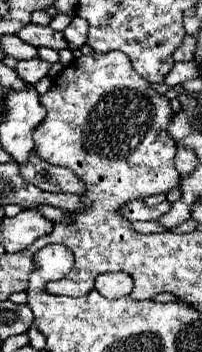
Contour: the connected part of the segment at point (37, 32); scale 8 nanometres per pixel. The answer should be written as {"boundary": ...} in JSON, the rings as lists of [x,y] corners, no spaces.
{"boundary":[[[28,23],[20,31],[16,31],[16,37],[20,37],[22,41],[26,41],[28,45],[34,45],[34,47],[52,47],[56,51],[68,47],[68,43],[64,41],[60,31],[54,31],[44,25],[34,25],[34,23]]]}

